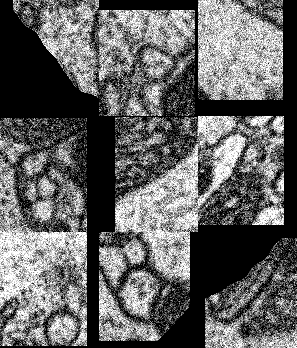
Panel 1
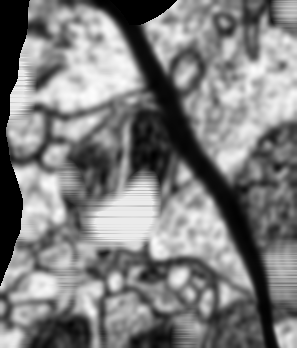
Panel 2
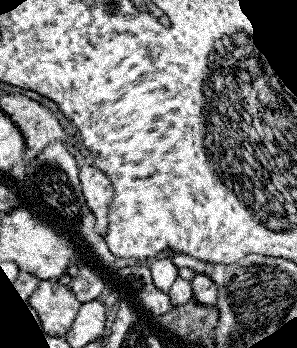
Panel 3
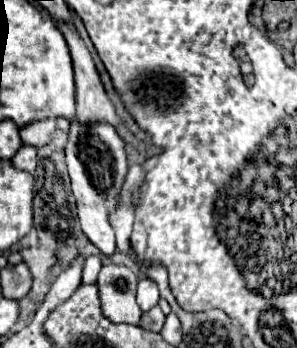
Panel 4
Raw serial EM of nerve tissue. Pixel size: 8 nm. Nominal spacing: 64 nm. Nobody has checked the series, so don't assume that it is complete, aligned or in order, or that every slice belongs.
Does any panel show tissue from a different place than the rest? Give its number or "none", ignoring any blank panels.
none

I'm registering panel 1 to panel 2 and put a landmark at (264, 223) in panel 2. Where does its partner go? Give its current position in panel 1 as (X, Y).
(127, 164)

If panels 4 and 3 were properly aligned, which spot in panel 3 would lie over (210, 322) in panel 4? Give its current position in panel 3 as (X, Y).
(246, 268)

